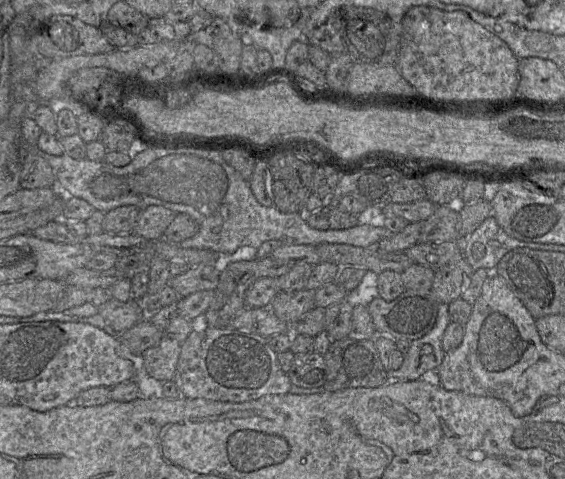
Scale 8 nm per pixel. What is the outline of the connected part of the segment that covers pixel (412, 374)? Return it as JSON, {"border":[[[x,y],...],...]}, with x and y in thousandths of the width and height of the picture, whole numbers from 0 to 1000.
{"border":[[[788,633],[777,635],[773,668],[765,689],[727,714],[726,729],[704,772],[685,775],[690,797],[740,793],[754,775],[775,770],[788,743],[784,699],[798,672],[793,639],[795,635]]]}

